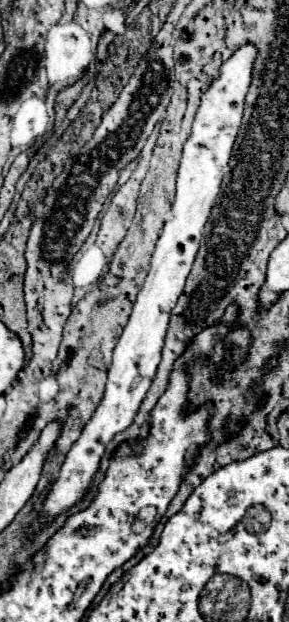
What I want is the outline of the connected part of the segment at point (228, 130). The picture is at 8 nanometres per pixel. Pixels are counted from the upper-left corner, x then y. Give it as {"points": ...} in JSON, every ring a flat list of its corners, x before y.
{"points":[[250,43,234,49,230,59,226,59,220,65,218,77,214,77,214,81,208,85,208,89,202,95,202,101,200,101,200,107,198,107,198,113,196,113,196,119,192,125,192,133,190,133,190,137,184,145,184,153,182,153,182,163,180,163,178,181,176,181,176,199,172,203,172,217,166,221,166,225,160,233,160,239,158,239,154,255,152,255,150,273,146,277,142,291,138,293,138,299,134,303,128,325,124,327,124,333,114,349,102,403,98,405,96,413,84,427,80,439,72,445,70,453,66,455,58,481,54,481,52,491,44,501,44,507,42,507,44,515,40,517,40,523,54,521,58,517,58,513,76,505,84,497,84,493,88,491,90,481,98,469,100,457,104,455,106,443,116,433,124,431,132,423,132,419,156,375,170,313,184,289,186,277,190,273,190,267,192,267,194,257,200,247,202,229,210,217,210,209,212,209,214,201,218,199,220,183,228,169,236,133,238,133,240,121,242,121,244,97,246,97,250,81,252,81,252,69,254,69,256,55,258,55,258,49,256,49,256,45,250,45]]}

